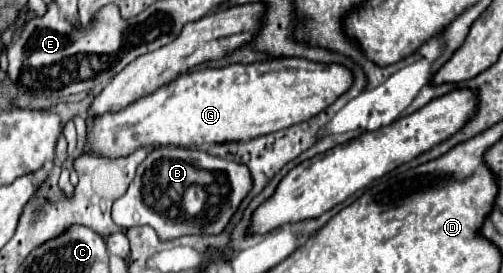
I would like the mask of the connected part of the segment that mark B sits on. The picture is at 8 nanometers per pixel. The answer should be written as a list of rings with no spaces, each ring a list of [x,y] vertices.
[[[156,147],[138,167],[136,177],[130,183],[126,195],[114,201],[112,219],[122,229],[132,225],[150,225],[156,229],[156,233],[160,233],[160,239],[176,239],[180,235],[194,233],[216,235],[228,225],[242,199],[248,195],[248,189],[252,189],[252,177],[246,165],[236,165],[234,161],[210,155],[206,151],[192,151],[182,147]]]

